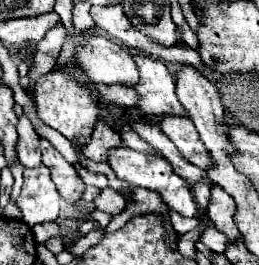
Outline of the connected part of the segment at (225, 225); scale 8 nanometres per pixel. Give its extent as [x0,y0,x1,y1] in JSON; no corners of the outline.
[208,185,240,241]

